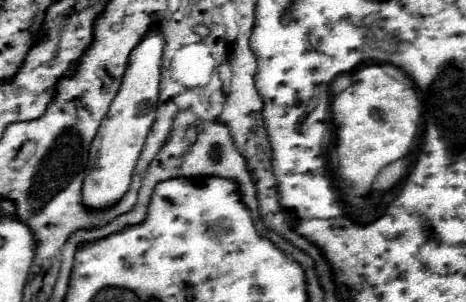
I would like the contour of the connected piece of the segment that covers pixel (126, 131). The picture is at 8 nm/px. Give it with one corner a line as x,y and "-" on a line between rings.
150,32
142,38
142,42
132,50
128,70
122,78
120,92
110,104
106,118
100,124
96,138
90,144
88,168
82,186
82,202
90,210
102,210
120,202
126,194
132,172
136,168
138,156
154,122
156,106
158,106
158,82
160,82
160,66
162,66
162,48
164,40
160,32

